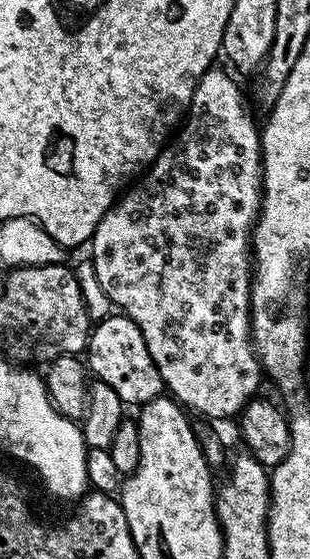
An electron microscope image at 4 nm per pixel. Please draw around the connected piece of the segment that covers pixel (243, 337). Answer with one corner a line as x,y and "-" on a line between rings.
211,68
197,81
193,99
187,111
183,125
172,135
171,141
162,149
161,154
124,191
123,196
99,220
91,239
93,246
93,274
101,285
101,290
114,302
118,311
124,312
143,332
143,340
147,344
147,352
151,352
151,360
155,360
155,368
159,368
159,376
163,376
166,391
186,411
194,415
202,414
202,419
229,418
240,415
254,397
253,394
263,382
261,363
257,360
257,351
253,349
253,335
249,321
249,283
251,281
251,227
255,221
254,211
249,211
245,202
260,203
261,200
261,135
259,126
253,123
249,110
245,107
245,98
237,87
234,75
228,69

